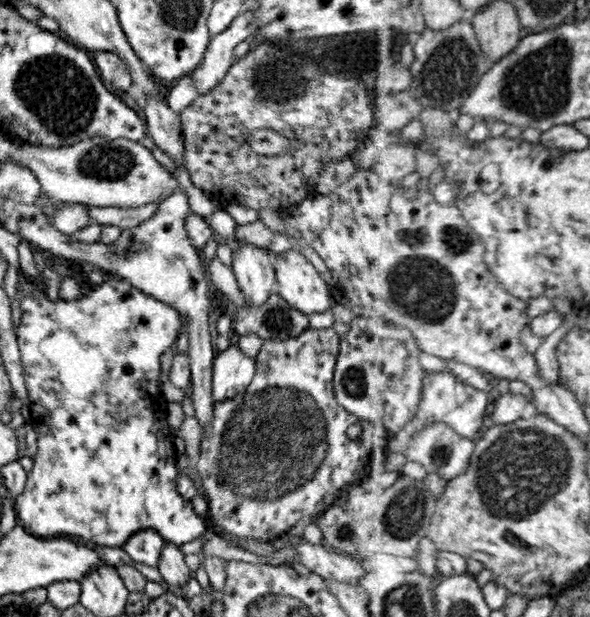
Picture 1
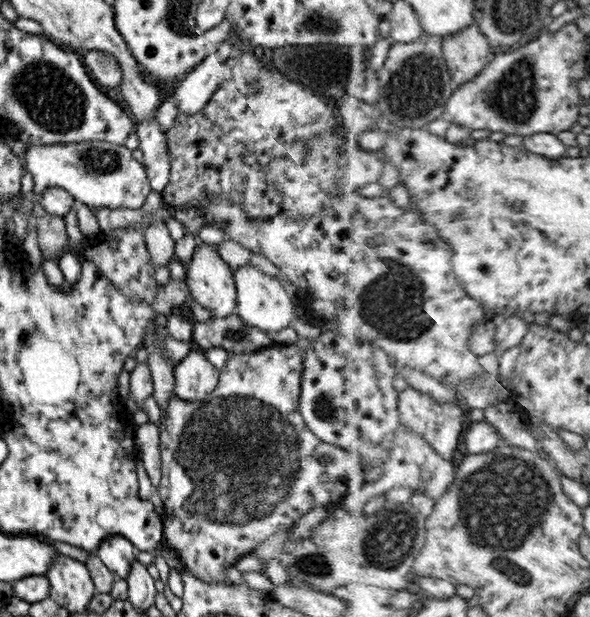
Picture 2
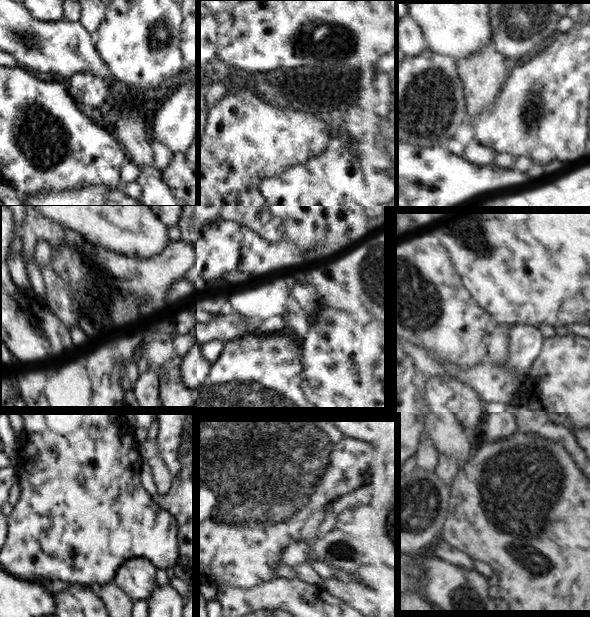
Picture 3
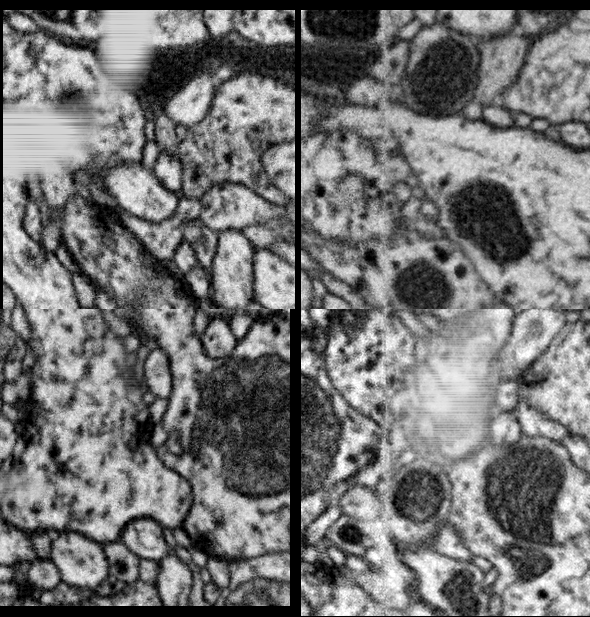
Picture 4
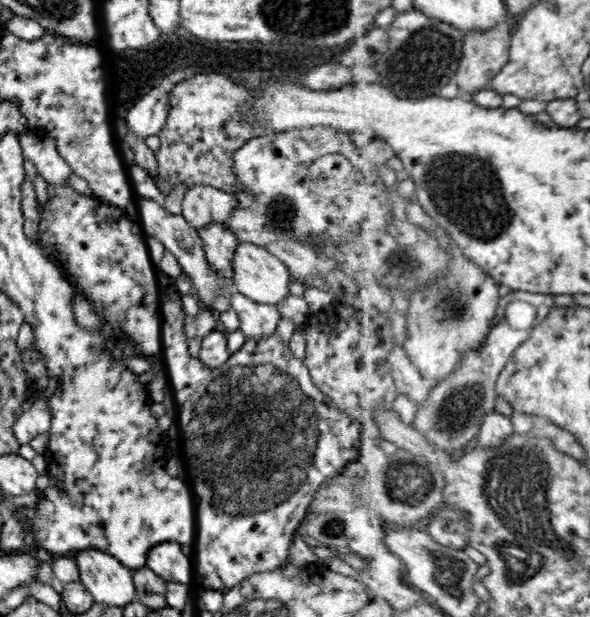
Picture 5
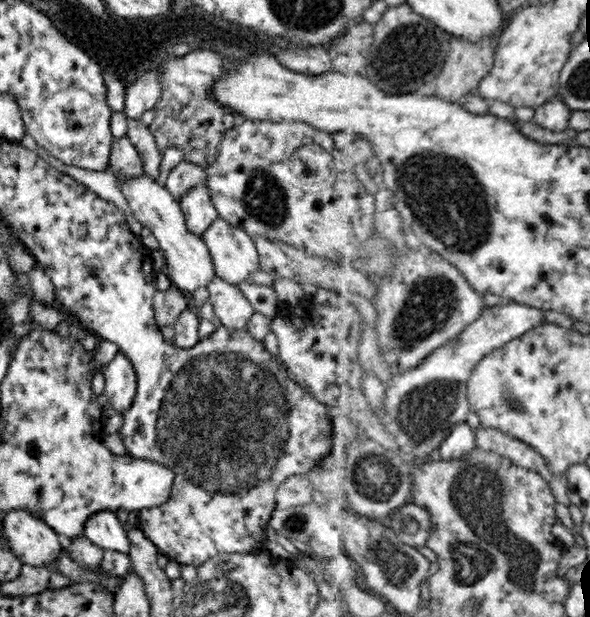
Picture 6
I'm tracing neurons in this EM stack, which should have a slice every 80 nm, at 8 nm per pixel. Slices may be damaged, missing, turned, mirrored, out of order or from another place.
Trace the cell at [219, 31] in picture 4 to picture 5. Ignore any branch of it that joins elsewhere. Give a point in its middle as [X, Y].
[163, 11]

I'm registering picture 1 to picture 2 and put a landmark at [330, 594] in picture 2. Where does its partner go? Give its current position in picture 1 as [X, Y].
[359, 561]

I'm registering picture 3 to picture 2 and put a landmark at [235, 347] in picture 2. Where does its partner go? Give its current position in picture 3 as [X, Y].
[230, 337]

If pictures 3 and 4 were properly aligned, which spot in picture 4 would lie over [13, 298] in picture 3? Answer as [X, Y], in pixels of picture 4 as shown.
[24, 251]

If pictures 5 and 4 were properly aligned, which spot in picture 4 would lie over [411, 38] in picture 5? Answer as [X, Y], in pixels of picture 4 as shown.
[431, 50]

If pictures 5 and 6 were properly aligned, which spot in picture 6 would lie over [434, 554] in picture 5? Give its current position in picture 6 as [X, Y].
[391, 556]

